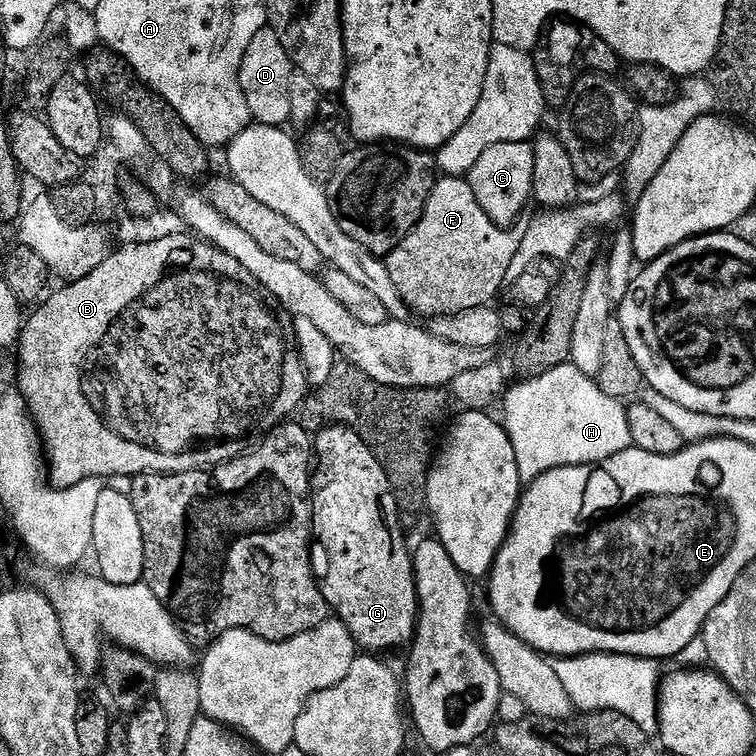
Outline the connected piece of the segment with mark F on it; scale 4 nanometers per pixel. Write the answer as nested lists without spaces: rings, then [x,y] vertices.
[[[444,176],[437,179],[436,184],[432,187],[430,198],[424,207],[424,217],[416,221],[416,227],[413,228],[411,234],[399,244],[393,252],[388,253],[386,263],[390,272],[390,278],[393,279],[394,285],[400,291],[400,297],[404,299],[405,305],[409,309],[412,308],[416,312],[421,312],[424,318],[431,318],[433,316],[453,316],[459,312],[466,310],[474,310],[475,308],[482,308],[493,303],[492,299],[501,292],[505,287],[506,281],[509,279],[508,271],[512,268],[512,263],[516,260],[516,255],[520,252],[520,244],[522,248],[522,240],[515,236],[515,231],[499,228],[494,221],[482,210],[482,206],[478,206],[478,198],[474,198],[474,190],[468,184],[467,179],[459,176]]]

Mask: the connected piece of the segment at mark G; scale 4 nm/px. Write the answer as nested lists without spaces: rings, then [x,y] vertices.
[[[335,422],[329,423],[327,426],[319,429],[314,436],[315,441],[315,455],[322,462],[324,468],[320,468],[320,478],[316,479],[315,491],[315,509],[312,513],[312,530],[317,541],[324,543],[324,548],[328,551],[328,573],[323,573],[322,587],[324,589],[324,597],[328,603],[329,609],[339,619],[344,621],[347,625],[357,645],[365,653],[368,654],[384,654],[380,652],[388,652],[391,648],[400,648],[411,645],[416,635],[416,625],[420,614],[420,597],[416,595],[416,573],[412,567],[413,553],[410,551],[409,545],[400,541],[400,532],[397,531],[396,523],[383,523],[381,521],[382,513],[384,513],[384,495],[390,487],[388,483],[388,474],[384,469],[384,465],[380,459],[372,452],[372,447],[367,444],[356,433],[353,428],[349,428],[347,424],[337,424]]]

